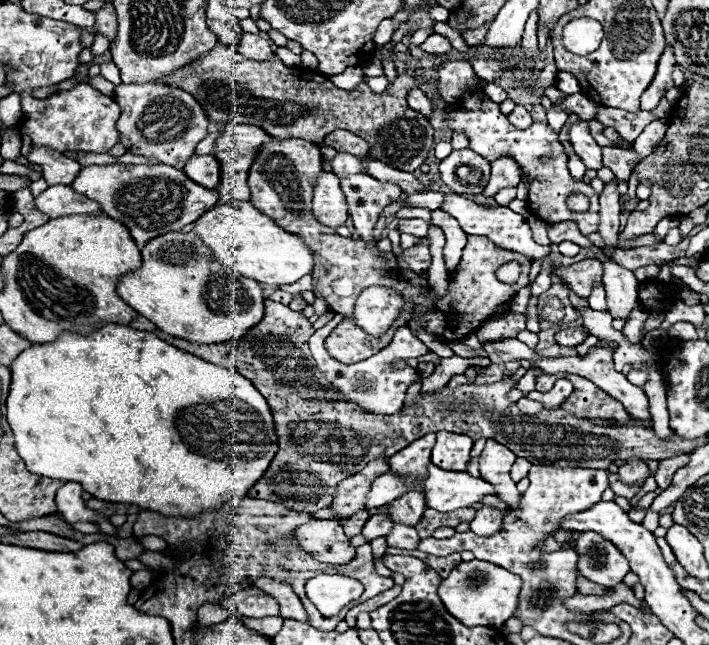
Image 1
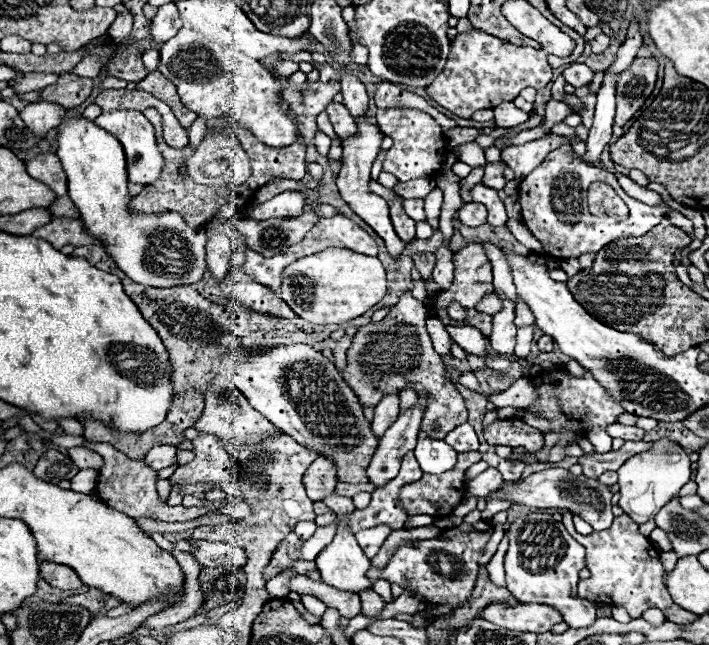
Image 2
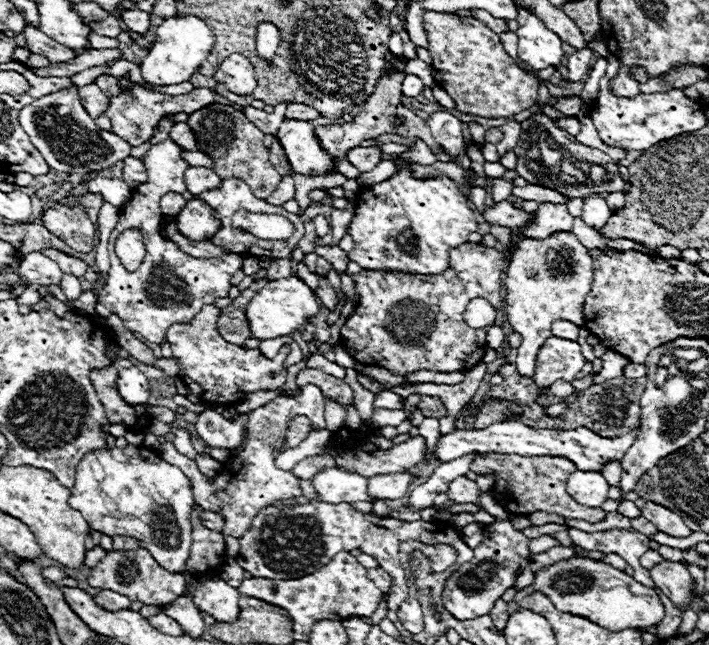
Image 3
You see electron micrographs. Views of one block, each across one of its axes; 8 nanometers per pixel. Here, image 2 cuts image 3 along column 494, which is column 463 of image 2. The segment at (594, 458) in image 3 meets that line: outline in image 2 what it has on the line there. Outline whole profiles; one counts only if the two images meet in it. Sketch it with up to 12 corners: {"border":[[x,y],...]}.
{"border":[[468,422],[448,432],[444,442],[456,452],[478,450],[478,436]]}

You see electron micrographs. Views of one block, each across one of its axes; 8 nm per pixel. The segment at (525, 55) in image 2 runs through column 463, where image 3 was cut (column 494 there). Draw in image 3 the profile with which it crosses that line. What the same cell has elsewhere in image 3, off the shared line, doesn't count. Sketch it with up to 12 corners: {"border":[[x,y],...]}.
{"border":[[426,10],[432,78],[456,110],[514,116],[538,102],[498,34]]}

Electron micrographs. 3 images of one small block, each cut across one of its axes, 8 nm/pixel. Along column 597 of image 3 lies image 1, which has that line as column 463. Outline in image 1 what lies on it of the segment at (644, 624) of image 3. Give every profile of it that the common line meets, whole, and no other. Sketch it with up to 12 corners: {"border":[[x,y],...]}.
{"border":[[484,560],[458,564],[438,588],[462,624],[500,628],[520,576]]}

